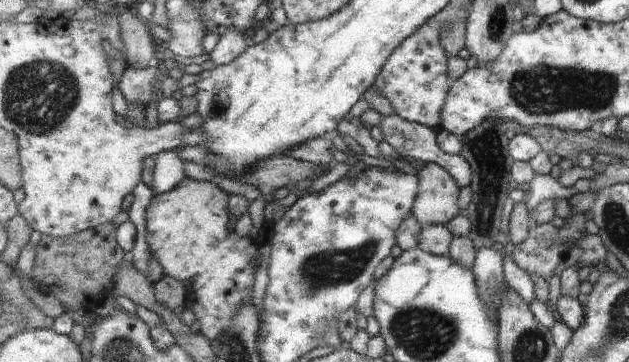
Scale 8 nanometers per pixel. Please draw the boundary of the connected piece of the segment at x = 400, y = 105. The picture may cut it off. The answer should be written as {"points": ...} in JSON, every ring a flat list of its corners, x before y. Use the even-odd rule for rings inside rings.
{"points":[[430,21,399,45,388,58,374,86,390,101,396,115,440,129,441,113,454,82,449,77,448,58,440,45,440,33]]}

